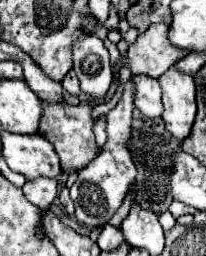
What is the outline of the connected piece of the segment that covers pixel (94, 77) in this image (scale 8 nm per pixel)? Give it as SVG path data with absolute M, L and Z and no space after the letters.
M95 35L83 37L73 49L73 71L81 83L81 93L89 99L103 99L111 87L109 51Z

